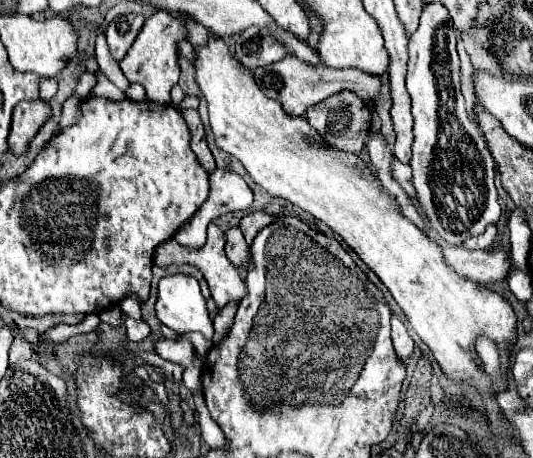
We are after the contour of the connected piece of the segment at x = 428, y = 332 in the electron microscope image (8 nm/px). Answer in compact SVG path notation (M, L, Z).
M208 35L206 45L194 47L194 79L198 89L202 91L206 103L208 103L208 115L210 115L210 127L214 133L216 147L228 153L230 157L238 159L254 183L258 183L264 191L268 191L272 197L280 197L290 201L292 205L308 211L314 219L326 223L336 235L344 239L344 243L358 253L358 257L380 277L380 281L386 285L386 289L392 293L396 303L406 313L410 325L420 335L420 339L430 347L434 353L434 359L442 367L442 371L454 381L454 383L470 383L476 389L490 393L490 377L482 373L482 365L474 353L474 339L476 335L486 335L492 341L498 341L498 347L502 347L502 365L510 367L510 343L516 335L516 315L510 307L510 303L498 295L488 291L486 287L480 287L478 283L460 279L452 269L444 265L442 249L438 243L428 239L416 225L410 225L394 205L390 205L390 197L382 193L382 187L376 183L376 177L372 169L352 153L338 153L330 149L318 131L314 131L306 119L302 117L286 117L282 113L282 107L278 101L272 101L266 97L260 87L254 81L252 71L242 67L232 53L228 51L228 45L222 41L222 37Z

